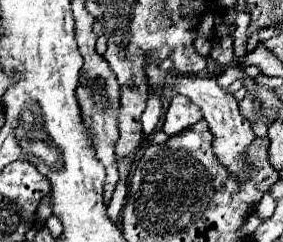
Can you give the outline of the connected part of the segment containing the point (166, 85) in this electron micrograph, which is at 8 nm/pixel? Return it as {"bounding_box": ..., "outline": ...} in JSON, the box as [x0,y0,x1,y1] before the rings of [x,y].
{"bounding_box":[148,63,254,181],"outline":[[[148,63],[148,79],[150,79],[150,93],[152,95],[158,95],[160,99],[164,99],[166,95],[174,95],[176,91],[186,95],[188,99],[192,99],[192,103],[196,103],[202,113],[204,113],[204,119],[208,121],[212,133],[214,133],[214,153],[216,157],[220,159],[220,163],[224,163],[224,167],[228,167],[228,171],[232,171],[234,175],[238,175],[240,181],[246,181],[248,175],[244,173],[246,171],[246,163],[238,161],[238,157],[248,149],[248,145],[252,143],[254,139],[254,131],[250,127],[250,121],[244,119],[244,115],[240,113],[240,107],[238,107],[238,101],[234,99],[234,95],[230,95],[228,91],[224,91],[222,87],[218,87],[218,83],[210,77],[202,77],[202,75],[186,75],[186,77],[180,77],[180,75],[166,75],[164,71],[160,71],[160,67],[156,63]]]}

